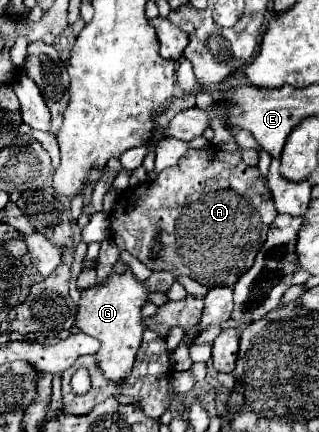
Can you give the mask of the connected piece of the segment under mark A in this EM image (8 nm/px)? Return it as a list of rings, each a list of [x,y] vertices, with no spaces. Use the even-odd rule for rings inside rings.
[[[208,147],[208,149],[188,149],[188,153],[186,153],[174,167],[168,167],[168,169],[164,169],[162,173],[158,173],[156,181],[152,181],[150,185],[148,185],[148,183],[142,183],[142,185],[136,185],[136,187],[126,189],[126,191],[120,195],[120,199],[118,199],[116,207],[114,207],[114,211],[110,213],[110,221],[112,221],[112,241],[116,243],[118,251],[128,251],[128,253],[132,253],[132,255],[138,257],[150,271],[172,271],[176,277],[178,277],[178,275],[188,275],[188,277],[192,277],[194,281],[198,281],[200,285],[212,289],[212,287],[222,287],[222,285],[234,285],[234,283],[252,267],[254,257],[256,257],[256,253],[260,251],[260,247],[264,245],[266,233],[268,233],[268,229],[270,229],[270,225],[272,225],[272,221],[274,221],[276,215],[278,215],[278,213],[276,213],[276,207],[272,205],[272,195],[270,195],[270,191],[268,191],[268,187],[266,187],[266,181],[260,177],[258,167],[246,167],[244,161],[242,161],[242,157],[240,157],[240,153],[228,153],[228,151],[222,151],[222,149],[216,149],[216,147]],[[158,227],[160,227],[160,231],[162,231],[164,235],[168,235],[168,237],[162,237],[162,239],[160,239],[160,241],[162,241],[162,253],[160,253],[158,259],[152,259],[152,257],[150,257],[150,249],[152,249],[152,243],[154,243],[154,239],[156,239],[156,235],[158,235]]]

